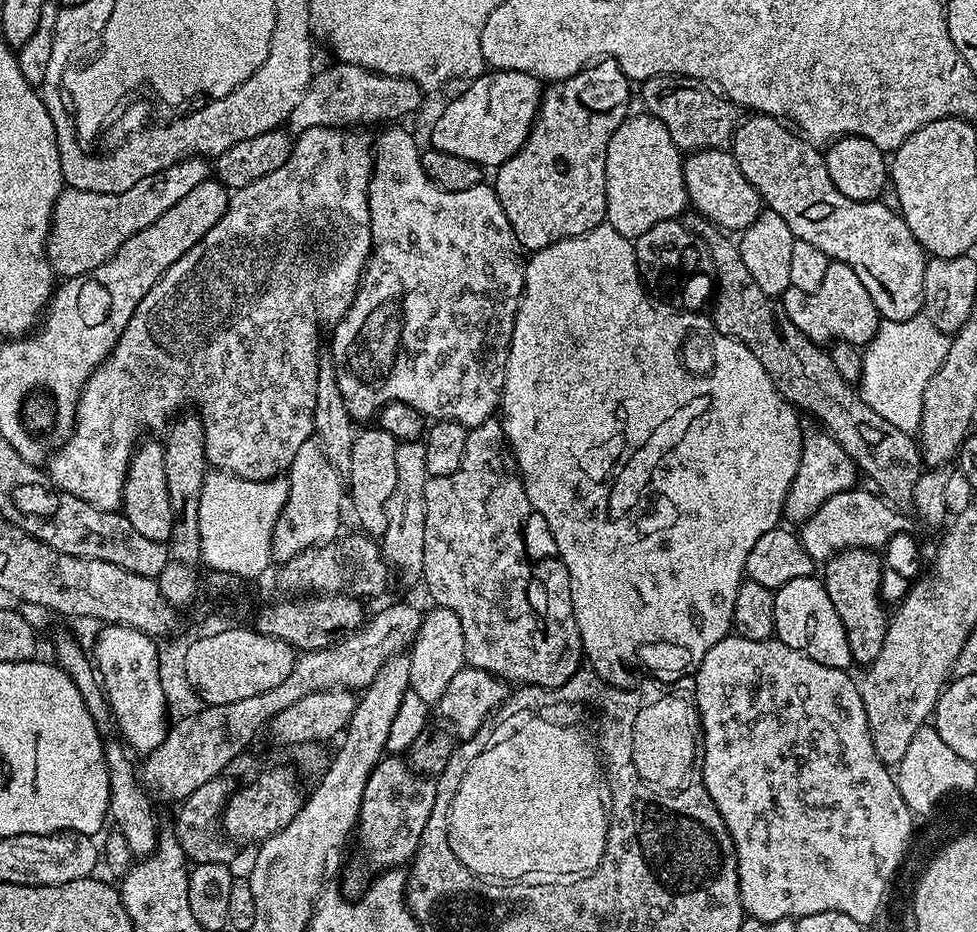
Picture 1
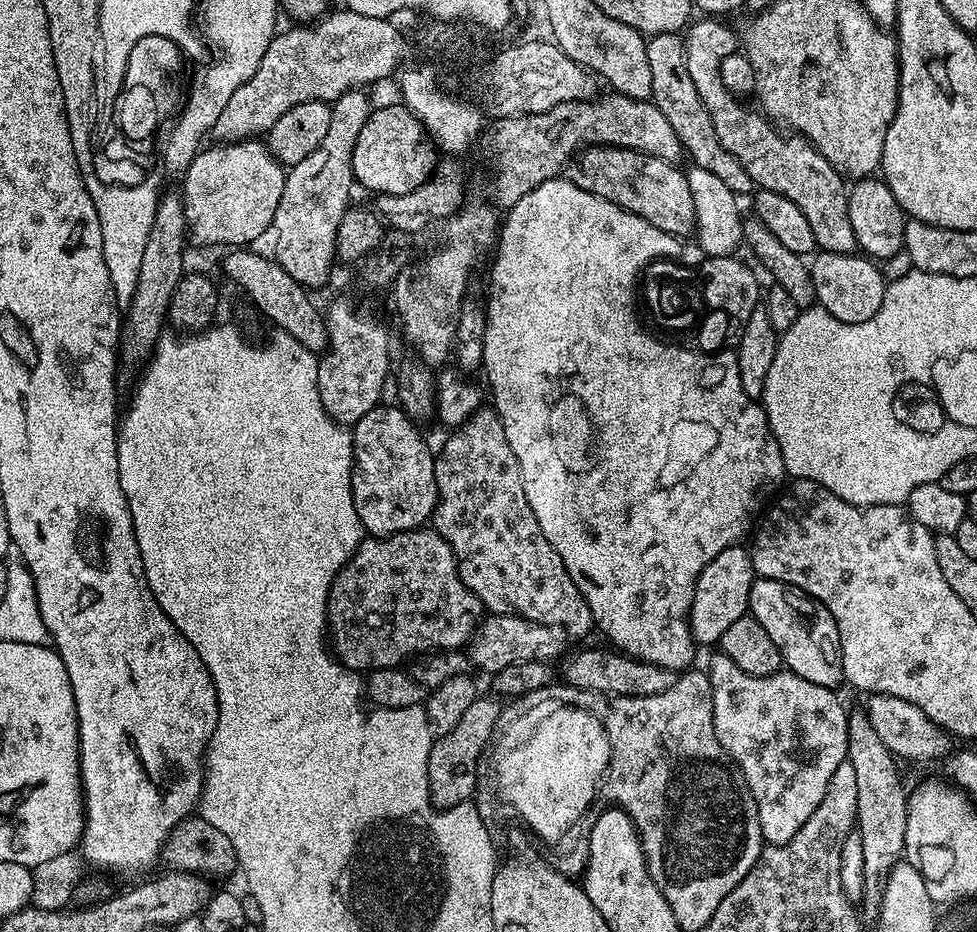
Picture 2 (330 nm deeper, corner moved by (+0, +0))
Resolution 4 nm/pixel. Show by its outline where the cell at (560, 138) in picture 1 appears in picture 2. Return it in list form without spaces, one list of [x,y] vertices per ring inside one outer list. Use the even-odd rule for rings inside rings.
[[[588,146],[568,161],[566,179],[582,190],[646,218],[646,222],[650,222],[650,226],[658,226],[658,230],[666,230],[671,236],[687,238],[693,235],[696,226],[694,199],[687,175],[676,167],[675,163],[629,148]]]

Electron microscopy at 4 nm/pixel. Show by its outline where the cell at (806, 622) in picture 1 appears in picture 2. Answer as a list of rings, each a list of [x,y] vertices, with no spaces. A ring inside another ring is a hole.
[[[756,578],[750,586],[748,612],[762,622],[766,634],[770,634],[774,646],[778,646],[787,671],[798,674],[798,678],[806,678],[806,682],[814,682],[814,686],[833,690],[845,683],[838,626],[826,606],[807,596],[800,588],[791,588],[777,580]]]

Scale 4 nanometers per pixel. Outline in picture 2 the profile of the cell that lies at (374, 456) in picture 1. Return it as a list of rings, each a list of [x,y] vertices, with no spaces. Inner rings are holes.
[[[381,402],[376,405],[370,414],[366,414],[351,429],[352,433],[352,497],[354,498],[354,510],[358,510],[358,518],[362,522],[365,533],[368,536],[393,536],[406,530],[414,530],[421,526],[427,525],[431,521],[432,513],[436,510],[436,462],[434,459],[433,449],[428,449],[426,441],[420,437],[417,425],[410,417],[400,409],[395,403]]]

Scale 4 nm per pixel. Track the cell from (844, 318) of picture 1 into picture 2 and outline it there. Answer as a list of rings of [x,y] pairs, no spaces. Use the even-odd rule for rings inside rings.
[[[817,251],[811,257],[812,281],[816,291],[816,304],[826,309],[834,318],[847,324],[866,322],[878,314],[886,287],[886,279],[880,273],[881,265],[856,252]]]

